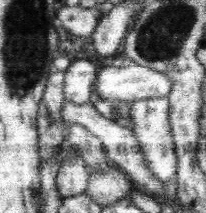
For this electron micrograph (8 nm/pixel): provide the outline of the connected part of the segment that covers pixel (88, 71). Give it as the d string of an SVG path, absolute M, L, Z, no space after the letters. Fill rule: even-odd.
M75 58L64 72L63 92L66 100L75 104L94 102L93 90L97 69L93 61Z

